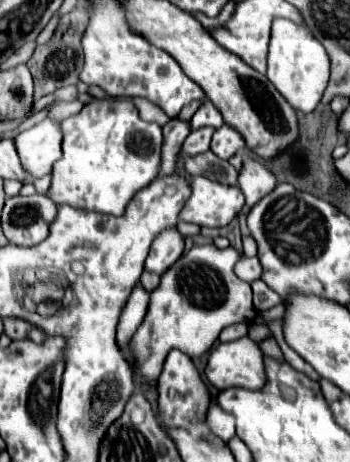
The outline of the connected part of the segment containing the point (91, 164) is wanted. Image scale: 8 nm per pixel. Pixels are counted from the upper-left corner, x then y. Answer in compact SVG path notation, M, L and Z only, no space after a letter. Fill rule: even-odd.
M95 100L91 104L85 104L79 114L65 118L61 126L63 126L63 158L57 160L53 166L53 184L47 192L47 196L55 204L69 204L75 208L119 216L123 214L125 206L135 196L135 192L145 188L157 178L161 162L161 142L163 142L161 126L141 120L133 102Z

